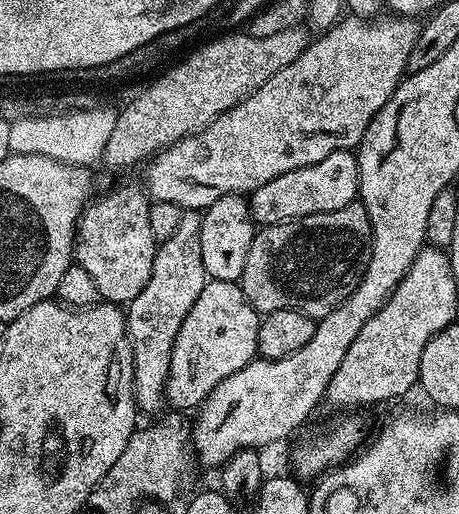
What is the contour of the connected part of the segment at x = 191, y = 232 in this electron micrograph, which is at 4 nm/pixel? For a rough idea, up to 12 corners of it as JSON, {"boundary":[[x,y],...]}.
{"boundary":[[183,212],[125,310],[134,400],[164,409],[184,315],[208,280],[201,212]]}

